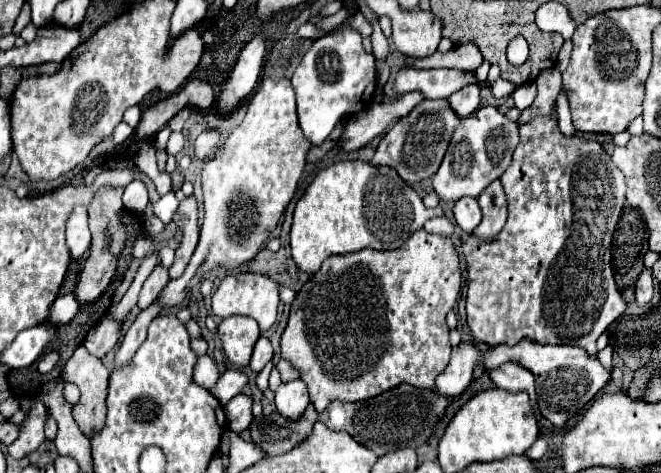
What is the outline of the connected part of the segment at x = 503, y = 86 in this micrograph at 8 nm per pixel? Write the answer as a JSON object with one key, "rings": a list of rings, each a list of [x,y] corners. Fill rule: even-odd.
{"rings":[[[497,79],[497,81],[493,81],[493,83],[489,83],[489,87],[491,87],[491,93],[493,93],[493,97],[495,99],[503,99],[503,97],[509,97],[517,87],[515,85],[511,85],[511,83],[507,83],[507,81],[503,81],[503,79]]]}

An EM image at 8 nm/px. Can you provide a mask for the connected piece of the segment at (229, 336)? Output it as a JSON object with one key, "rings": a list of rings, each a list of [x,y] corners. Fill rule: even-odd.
{"rings":[[[233,315],[219,323],[219,339],[227,359],[237,367],[245,367],[259,339],[259,327],[251,317]]]}

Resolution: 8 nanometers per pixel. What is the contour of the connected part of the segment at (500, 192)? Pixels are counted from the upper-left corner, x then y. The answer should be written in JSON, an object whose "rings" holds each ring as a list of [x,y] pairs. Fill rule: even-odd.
{"rings":[[[495,179],[479,195],[477,201],[483,211],[483,221],[473,231],[473,235],[479,239],[493,239],[493,237],[497,237],[497,233],[503,229],[503,225],[507,221],[507,197],[505,197],[505,189],[503,189],[501,181]]]}

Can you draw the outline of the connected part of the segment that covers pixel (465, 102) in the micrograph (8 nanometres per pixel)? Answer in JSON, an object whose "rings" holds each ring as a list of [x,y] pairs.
{"rings":[[[467,85],[467,89],[449,97],[449,105],[459,117],[469,117],[475,109],[479,109],[479,101],[479,85]]]}

